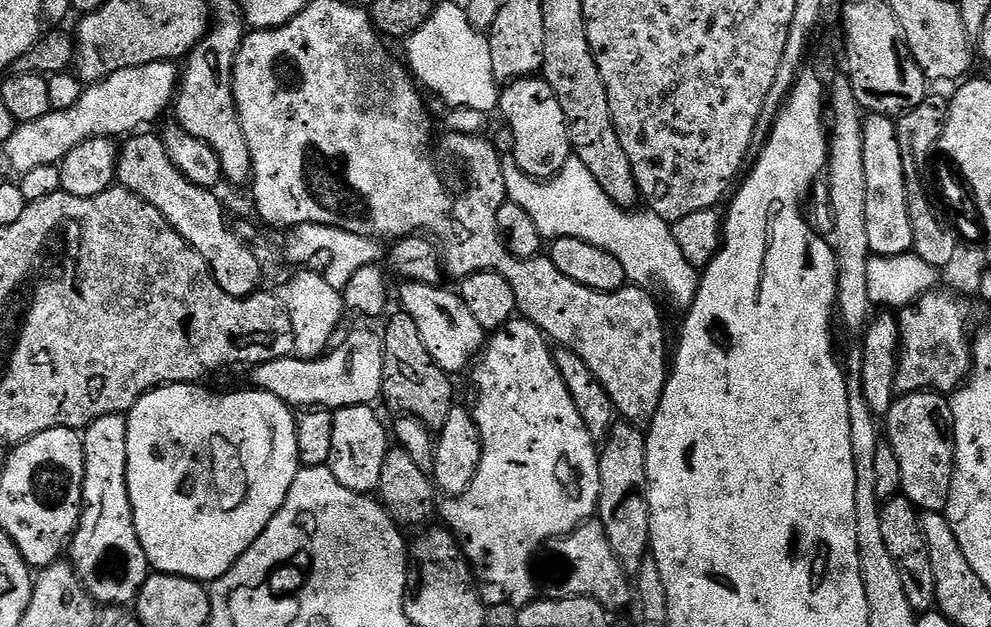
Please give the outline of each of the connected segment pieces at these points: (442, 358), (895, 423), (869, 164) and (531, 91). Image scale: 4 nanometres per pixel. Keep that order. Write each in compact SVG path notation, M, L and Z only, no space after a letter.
M404 282L400 288L400 300L403 311L414 318L418 325L418 334L422 342L426 342L426 350L430 350L430 358L443 372L455 374L460 372L475 359L476 353L486 343L486 329L478 326L474 314L466 310L462 298L455 291L444 288L440 284L418 284Z
M931 390L897 395L888 411L886 423L886 442L892 447L894 454L898 454L898 466L902 466L900 492L918 510L944 512L948 507L952 474L956 470L956 440L949 397Z
M868 114L864 116L864 129L862 130L862 162L866 166L866 235L870 237L870 250L873 256L901 256L903 252L912 252L914 230L910 226L910 206L906 194L906 174L902 170L902 149L898 146L898 130L896 120L891 116L877 116Z
M542 78L511 81L501 91L498 112L508 119L508 128L512 131L515 167L535 180L551 180L557 176L573 155L573 150L568 137L566 114L552 87Z

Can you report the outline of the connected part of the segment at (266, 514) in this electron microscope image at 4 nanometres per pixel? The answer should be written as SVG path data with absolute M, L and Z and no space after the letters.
M189 382L186 384L162 384L148 389L143 396L139 396L131 408L127 409L126 419L128 433L126 434L126 478L128 479L128 493L132 517L138 538L142 542L142 550L148 555L149 565L153 569L172 571L176 575L189 576L192 580L201 582L215 578L228 569L237 556L251 545L267 526L280 504L286 498L290 486L294 482L297 472L302 467L298 438L296 437L296 417L289 405L283 404L274 394L261 390L252 392L211 392L203 388L203 383Z

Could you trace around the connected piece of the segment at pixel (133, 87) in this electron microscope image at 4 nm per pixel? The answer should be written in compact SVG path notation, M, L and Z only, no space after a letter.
M159 60L126 70L118 70L84 89L82 98L66 110L50 111L29 124L20 124L2 145L4 160L16 174L34 170L43 164L59 165L74 146L93 138L117 138L137 131L139 124L148 124L173 103L178 91L178 68L173 61Z

